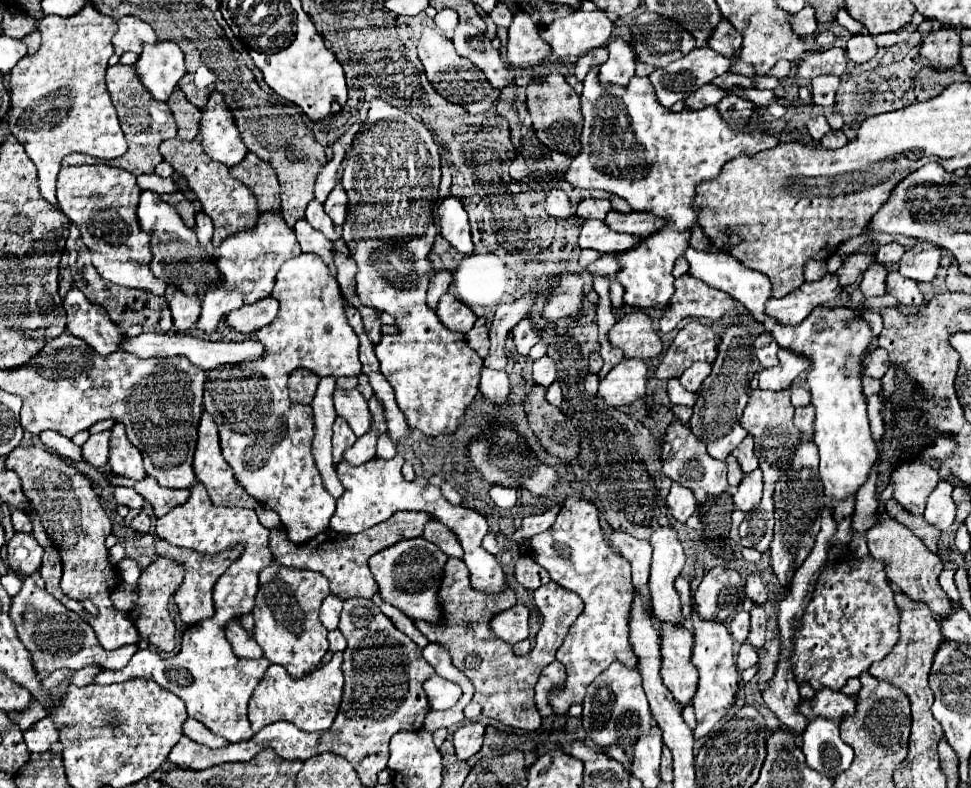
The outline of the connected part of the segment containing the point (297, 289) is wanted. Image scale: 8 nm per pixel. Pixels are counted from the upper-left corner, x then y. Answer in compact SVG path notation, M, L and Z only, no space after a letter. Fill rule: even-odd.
M302 253L286 261L276 275L272 297L260 299L250 305L242 305L240 309L234 309L226 315L226 323L236 331L260 331L260 341L266 349L264 359L242 363L242 365L220 365L218 369L208 371L206 385L204 385L204 409L214 417L214 421L218 421L222 454L226 463L232 467L238 485L244 487L258 503L268 505L280 515L280 521L286 527L290 541L294 543L302 543L306 541L306 535L310 539L328 529L328 521L336 509L336 499L326 491L322 475L310 451L312 437L314 437L312 407L290 403L286 381L288 381L288 375L298 367L308 369L320 378L326 375L338 378L342 375L360 373L358 335L348 323L342 301L344 299L338 289L338 281L334 279L328 265L318 255Z

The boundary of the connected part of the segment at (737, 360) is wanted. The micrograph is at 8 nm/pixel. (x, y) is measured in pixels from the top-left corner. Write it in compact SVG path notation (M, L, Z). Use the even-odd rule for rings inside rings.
M744 323L728 325L720 337L718 357L712 365L712 373L706 377L706 381L698 393L694 413L688 423L690 431L694 435L698 435L702 443L706 443L708 453L714 459L724 461L732 453L732 449L748 435L746 429L740 425L740 417L748 403L750 381L758 369L760 369L760 365L758 365L754 347L752 347L752 337L748 333L748 327Z

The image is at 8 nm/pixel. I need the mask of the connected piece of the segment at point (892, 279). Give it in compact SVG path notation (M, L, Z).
M890 271L888 273L886 289L902 305L920 305L922 303L922 293L920 293L916 281L912 281L908 277L902 277L898 271Z

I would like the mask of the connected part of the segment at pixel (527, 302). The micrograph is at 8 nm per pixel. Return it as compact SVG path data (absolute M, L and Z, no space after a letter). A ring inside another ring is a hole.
M530 289L522 299L514 301L514 303L502 303L498 305L496 309L496 315L494 315L494 321L492 321L492 327L490 327L490 353L488 357L484 359L484 365L488 367L496 367L496 369L504 369L506 367L506 355L504 355L504 341L508 337L508 331L518 323L522 321L530 307L534 305L536 301L536 289Z

